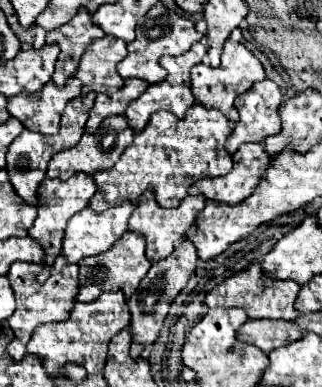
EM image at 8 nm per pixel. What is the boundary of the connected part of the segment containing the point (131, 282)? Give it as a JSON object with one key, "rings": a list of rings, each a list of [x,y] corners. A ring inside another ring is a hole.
{"rings":[[[126,232],[126,236],[122,236],[122,240],[114,244],[114,248],[110,248],[110,252],[80,260],[80,292],[76,300],[92,302],[102,292],[118,292],[118,290],[122,290],[124,296],[130,298],[136,292],[140,280],[150,270],[150,264],[152,262],[146,256],[146,240],[142,240],[142,236],[138,236],[136,232]]]}

